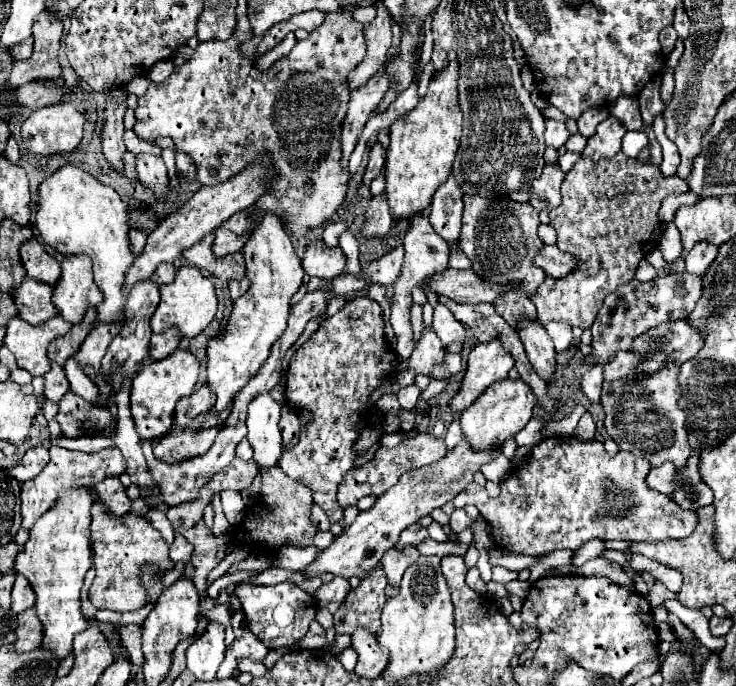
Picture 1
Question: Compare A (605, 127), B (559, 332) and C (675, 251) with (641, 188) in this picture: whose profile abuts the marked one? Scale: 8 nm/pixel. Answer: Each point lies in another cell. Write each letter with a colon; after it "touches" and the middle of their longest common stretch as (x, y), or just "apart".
A: touches (599, 159)
B: touches (559, 320)
C: touches (660, 235)

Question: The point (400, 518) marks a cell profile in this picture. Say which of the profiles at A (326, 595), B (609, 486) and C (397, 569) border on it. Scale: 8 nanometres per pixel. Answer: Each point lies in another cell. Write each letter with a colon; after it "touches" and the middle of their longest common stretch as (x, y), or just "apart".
A: touches (341, 577)
B: touches (462, 489)
C: touches (384, 554)

